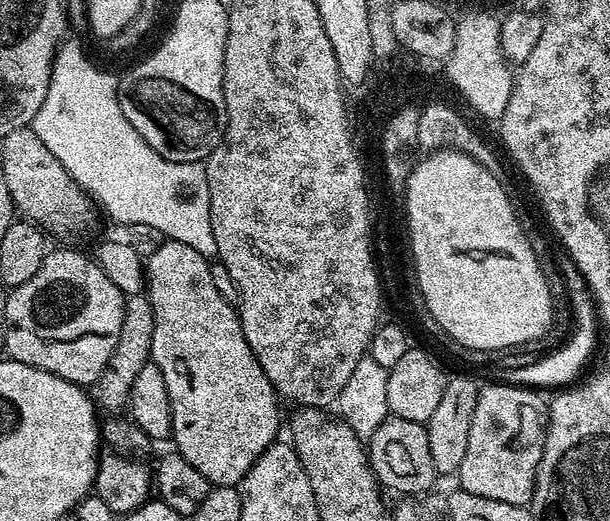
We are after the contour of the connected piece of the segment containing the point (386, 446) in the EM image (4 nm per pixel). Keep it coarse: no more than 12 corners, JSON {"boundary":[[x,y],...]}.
{"boundary":[[390,416],[368,439],[374,478],[394,492],[436,479],[425,424]]}

